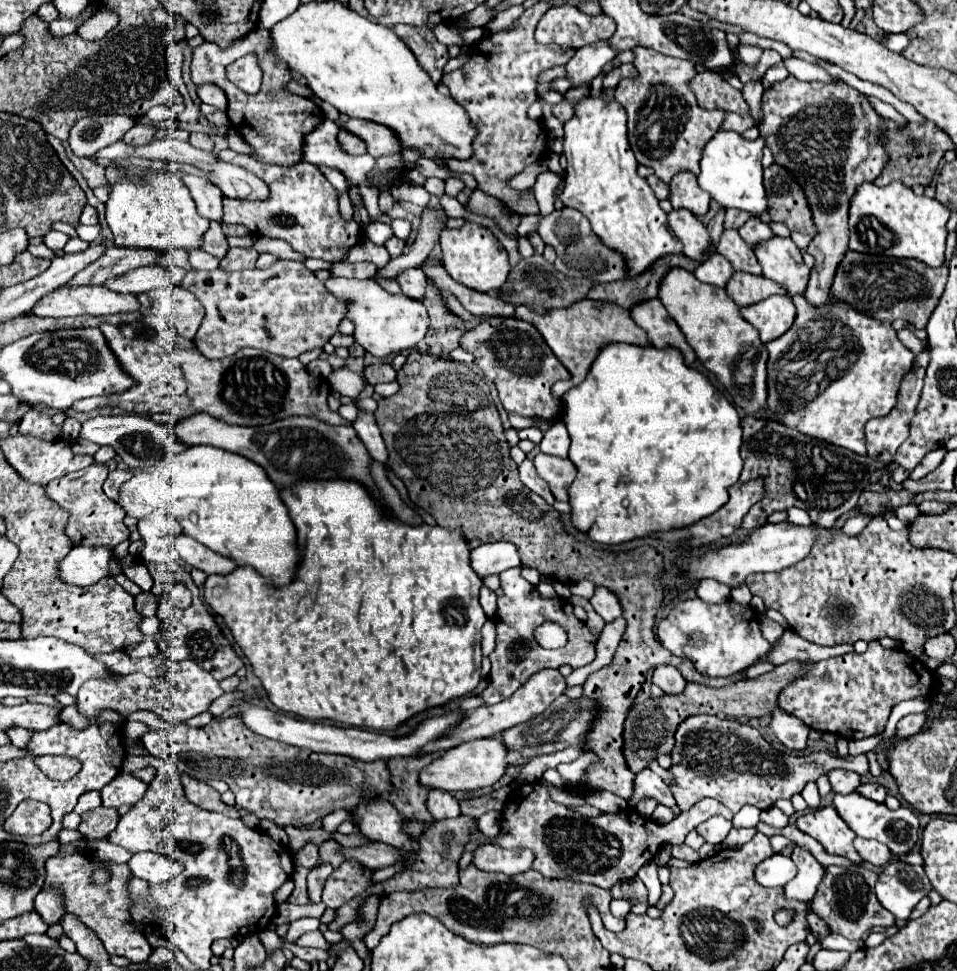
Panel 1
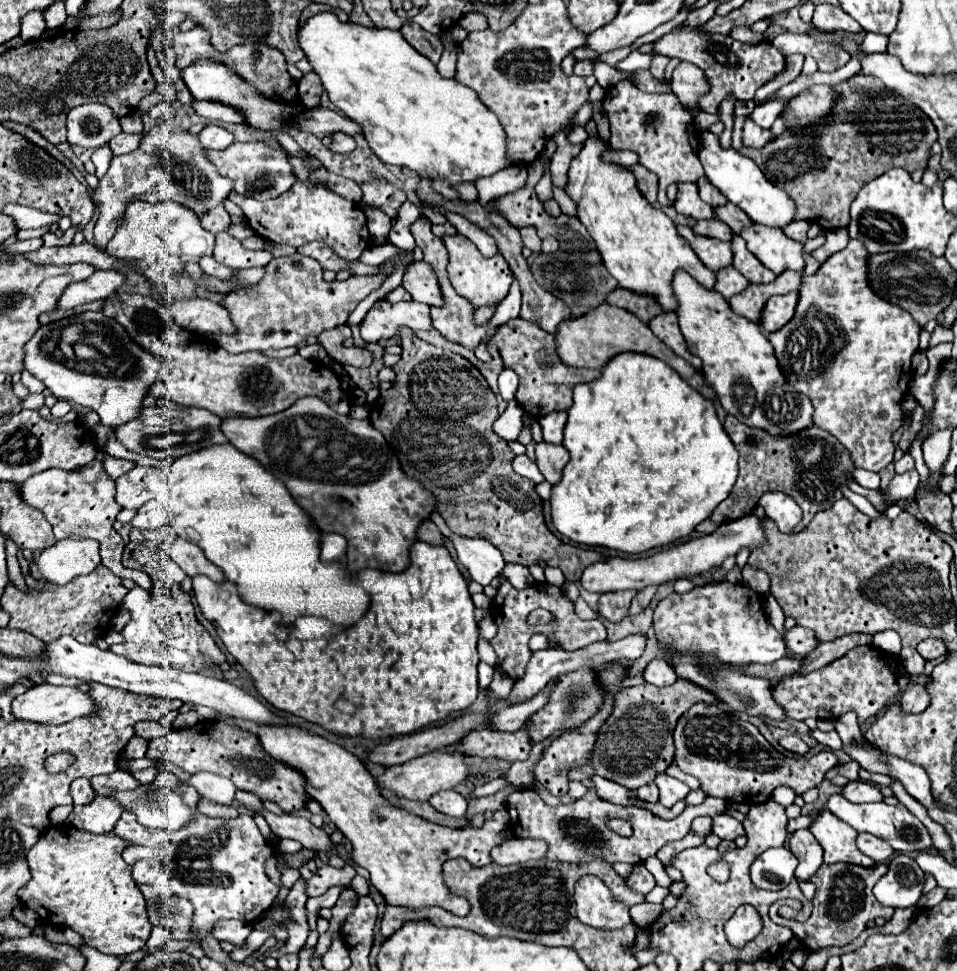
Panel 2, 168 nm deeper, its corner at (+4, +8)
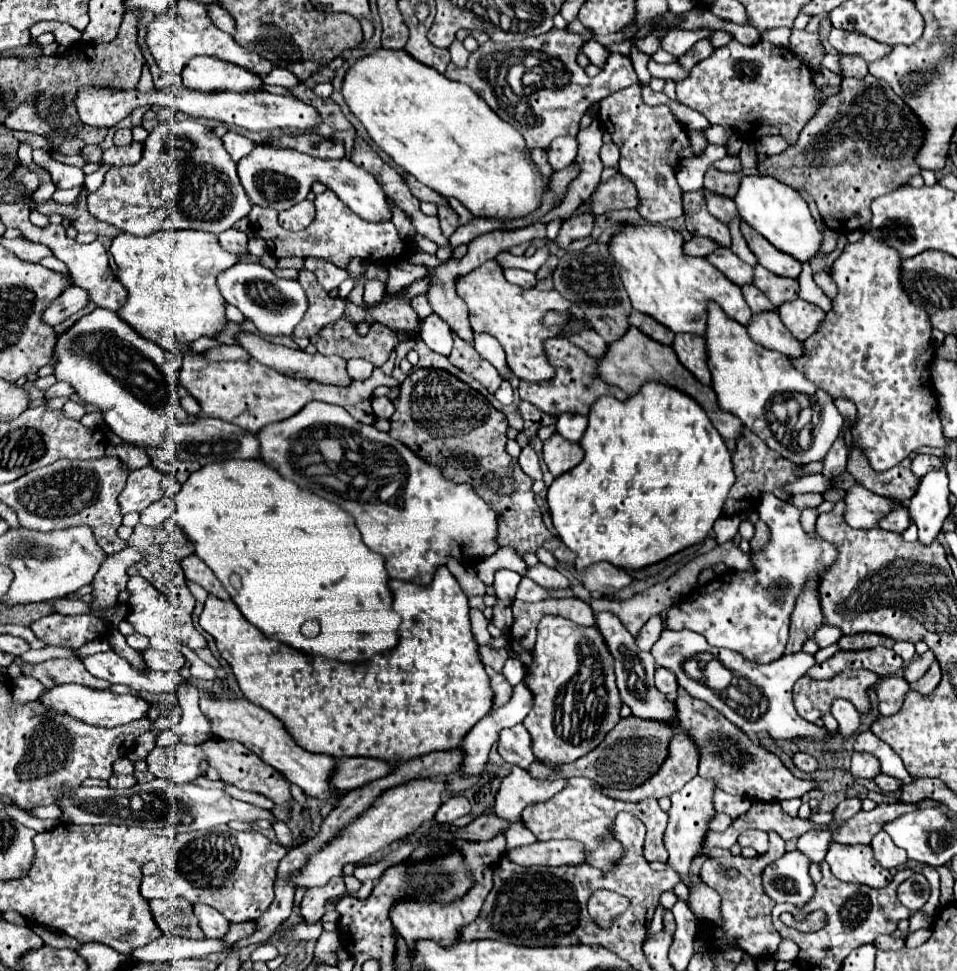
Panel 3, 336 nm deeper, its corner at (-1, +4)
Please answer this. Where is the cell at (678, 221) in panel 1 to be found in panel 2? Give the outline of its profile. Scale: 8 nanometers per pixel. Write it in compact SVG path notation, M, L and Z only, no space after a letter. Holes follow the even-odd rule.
M678 226L678 232L690 242L692 250L698 254L698 258L710 270L718 272L724 266L732 266L732 246L730 246L730 242L712 240L712 238L700 238L688 226Z

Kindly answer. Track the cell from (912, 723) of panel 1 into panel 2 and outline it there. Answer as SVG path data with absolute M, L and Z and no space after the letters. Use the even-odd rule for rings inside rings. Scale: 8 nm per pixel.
M916 684L904 690L904 694L900 696L900 702L902 702L902 710L906 712L924 712L926 706L930 704L930 698L926 688L922 684Z

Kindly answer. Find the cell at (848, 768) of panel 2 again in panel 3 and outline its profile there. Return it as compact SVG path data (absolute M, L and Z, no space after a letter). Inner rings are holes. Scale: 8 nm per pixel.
M853 754L851 774L855 778L875 778L879 774L879 762L871 754Z

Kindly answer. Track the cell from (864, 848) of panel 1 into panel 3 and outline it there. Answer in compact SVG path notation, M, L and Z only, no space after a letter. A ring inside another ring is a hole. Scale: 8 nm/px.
M877 832L871 840L871 848L873 848L873 858L887 870L897 868L901 864L907 862L907 854L905 850L897 848L893 844L893 840L885 834L885 832Z

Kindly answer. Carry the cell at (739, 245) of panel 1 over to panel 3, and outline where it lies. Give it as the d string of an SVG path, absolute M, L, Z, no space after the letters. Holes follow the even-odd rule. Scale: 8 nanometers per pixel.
M761 264L753 266L753 284L773 302L773 306L779 306L781 302L797 298L797 280L777 276L769 270L765 270Z

